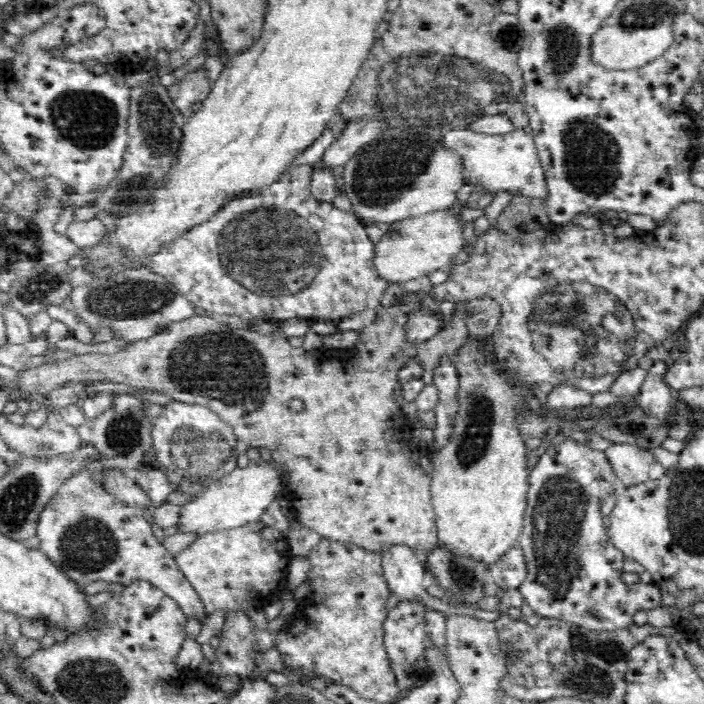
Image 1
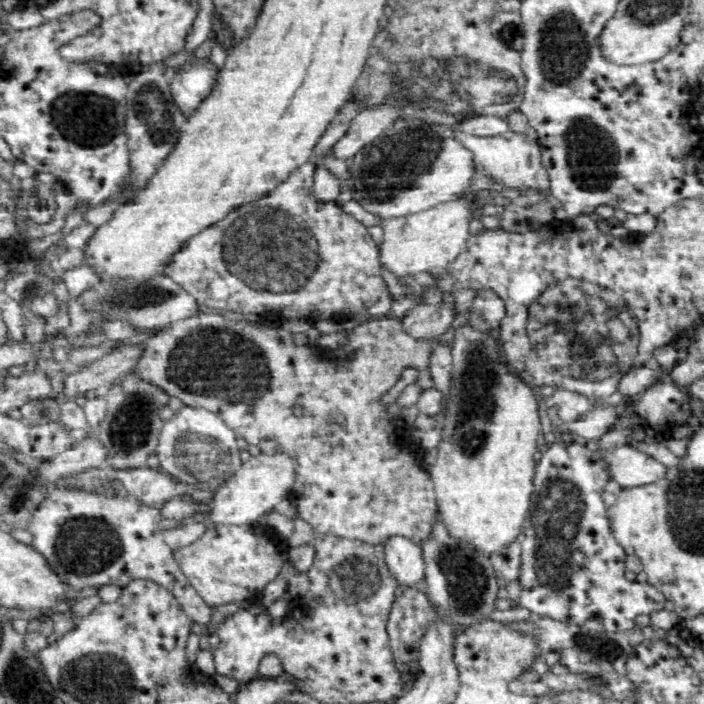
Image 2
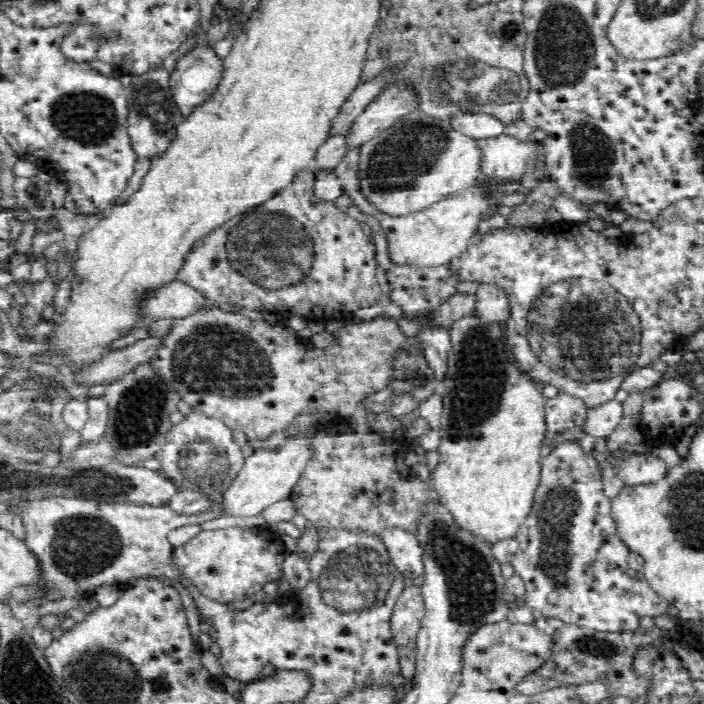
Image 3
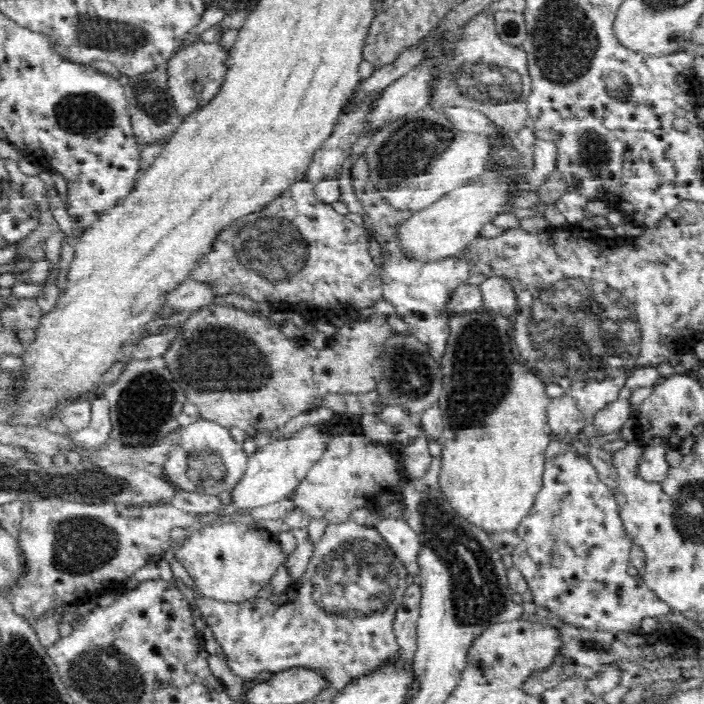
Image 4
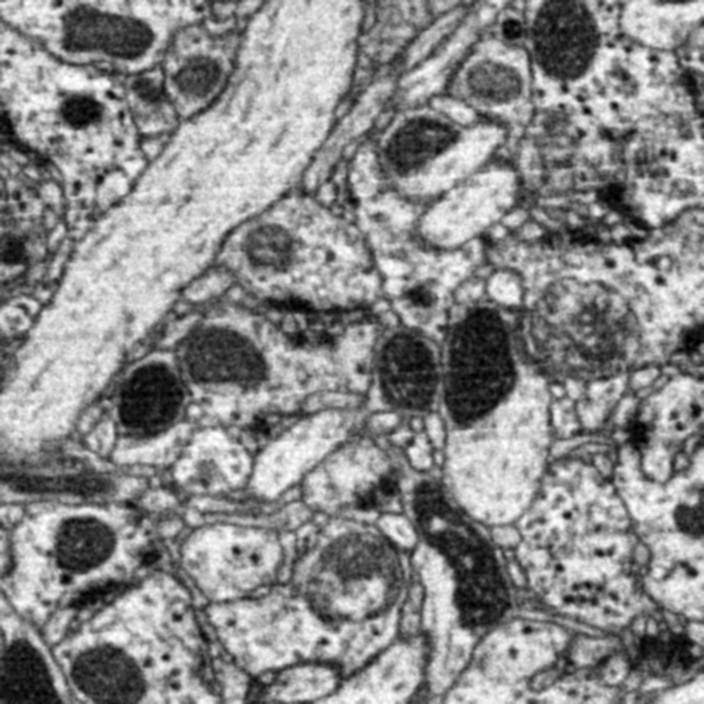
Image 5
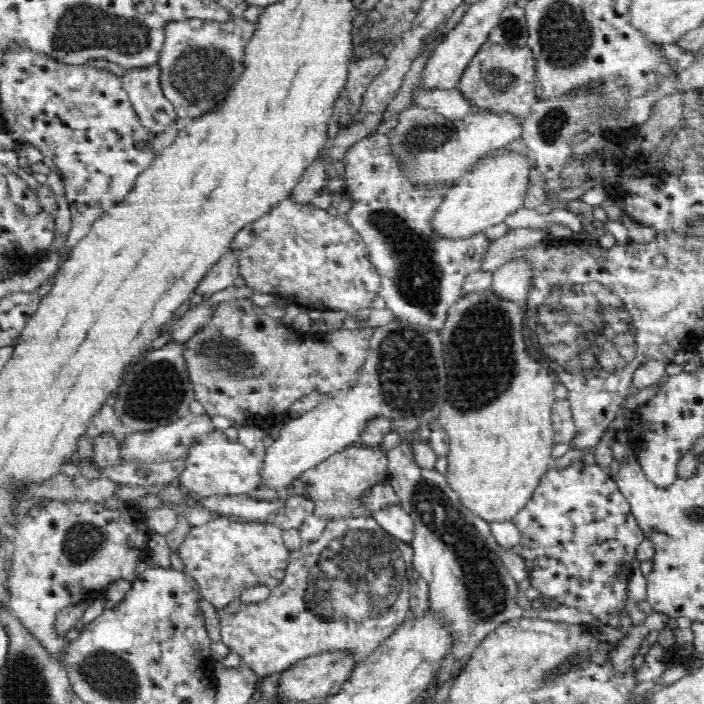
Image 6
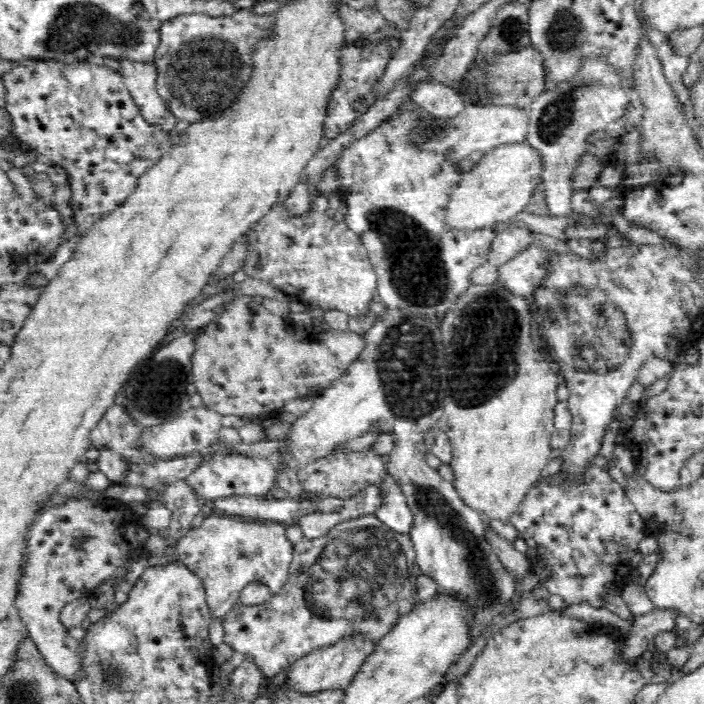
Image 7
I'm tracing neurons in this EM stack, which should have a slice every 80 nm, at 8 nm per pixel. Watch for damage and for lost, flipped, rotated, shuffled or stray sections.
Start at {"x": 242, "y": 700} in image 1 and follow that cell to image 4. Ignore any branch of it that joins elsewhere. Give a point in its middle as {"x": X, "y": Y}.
{"x": 298, "y": 685}

